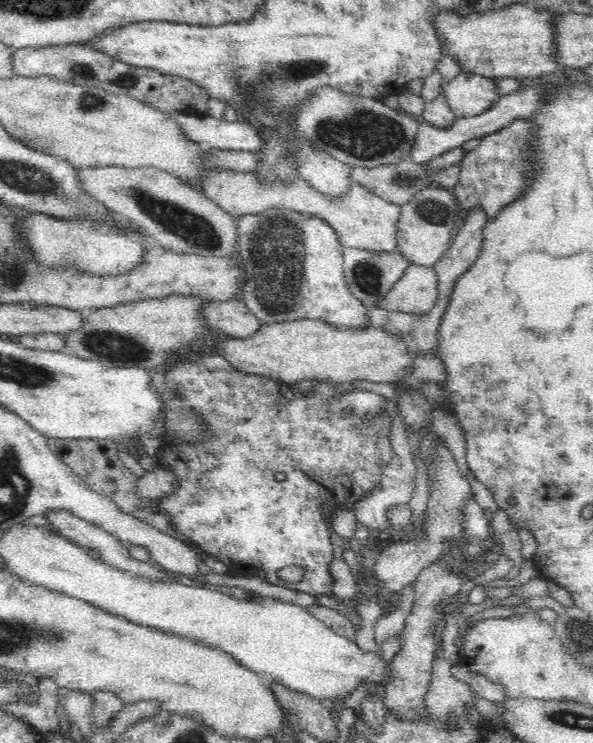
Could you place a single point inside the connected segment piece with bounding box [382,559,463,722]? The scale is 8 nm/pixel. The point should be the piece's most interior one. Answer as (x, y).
(410, 675)

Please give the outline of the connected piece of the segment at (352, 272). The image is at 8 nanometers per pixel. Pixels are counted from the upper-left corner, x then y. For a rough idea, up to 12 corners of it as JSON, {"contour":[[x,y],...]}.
{"contour":[[343,247],[350,292],[377,306],[404,276],[397,249]]}

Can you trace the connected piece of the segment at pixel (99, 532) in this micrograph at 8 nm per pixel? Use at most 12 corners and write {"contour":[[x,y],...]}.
{"contour":[[63,510],[43,515],[60,536],[102,562],[164,581],[168,573],[134,559],[118,538]]}

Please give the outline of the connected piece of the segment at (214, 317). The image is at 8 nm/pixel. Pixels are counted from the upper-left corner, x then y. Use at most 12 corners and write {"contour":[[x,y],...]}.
{"contour":[[232,298],[202,308],[209,334],[250,338],[261,322]]}

